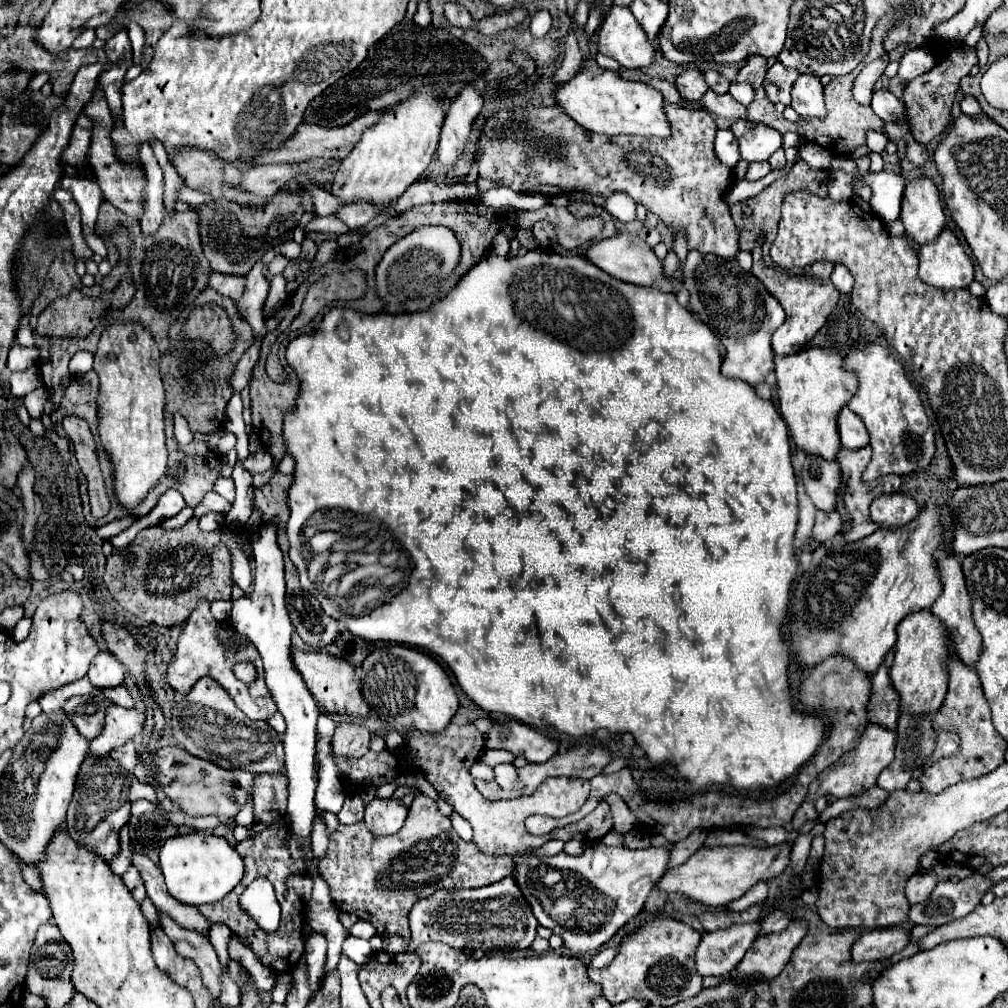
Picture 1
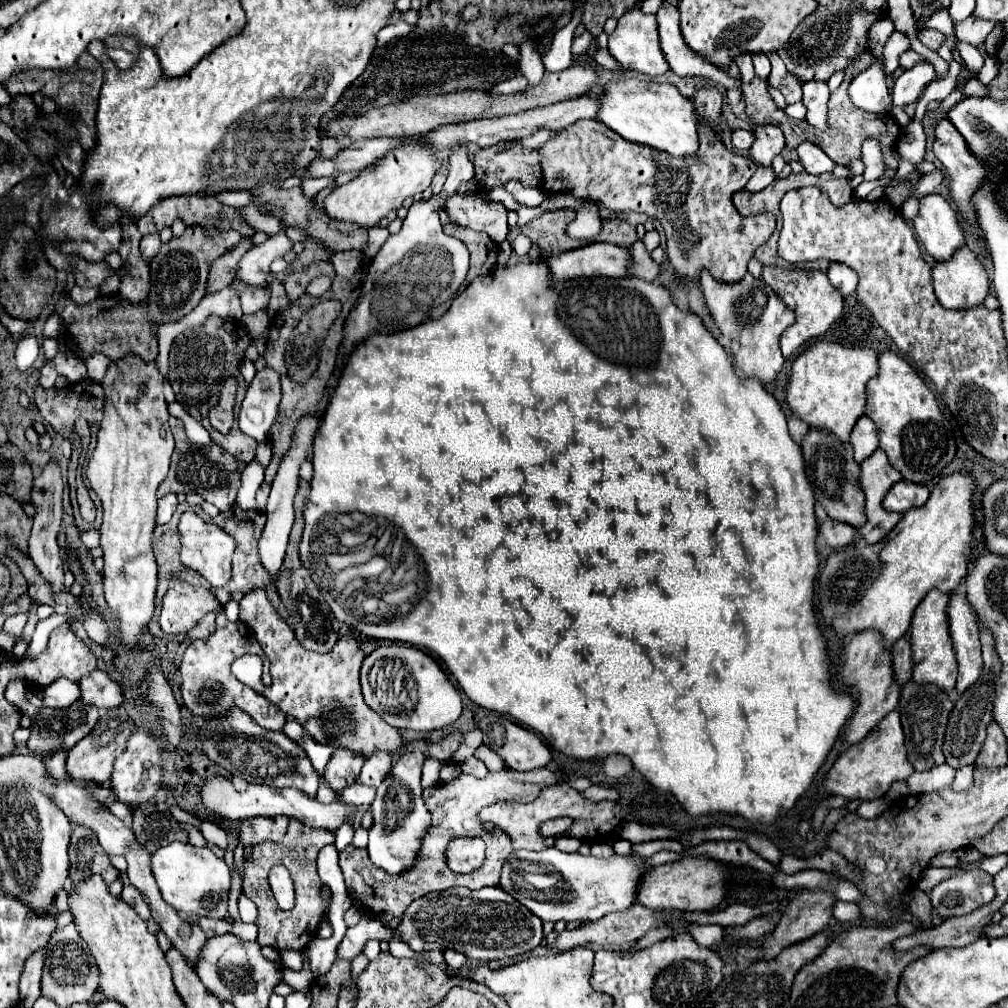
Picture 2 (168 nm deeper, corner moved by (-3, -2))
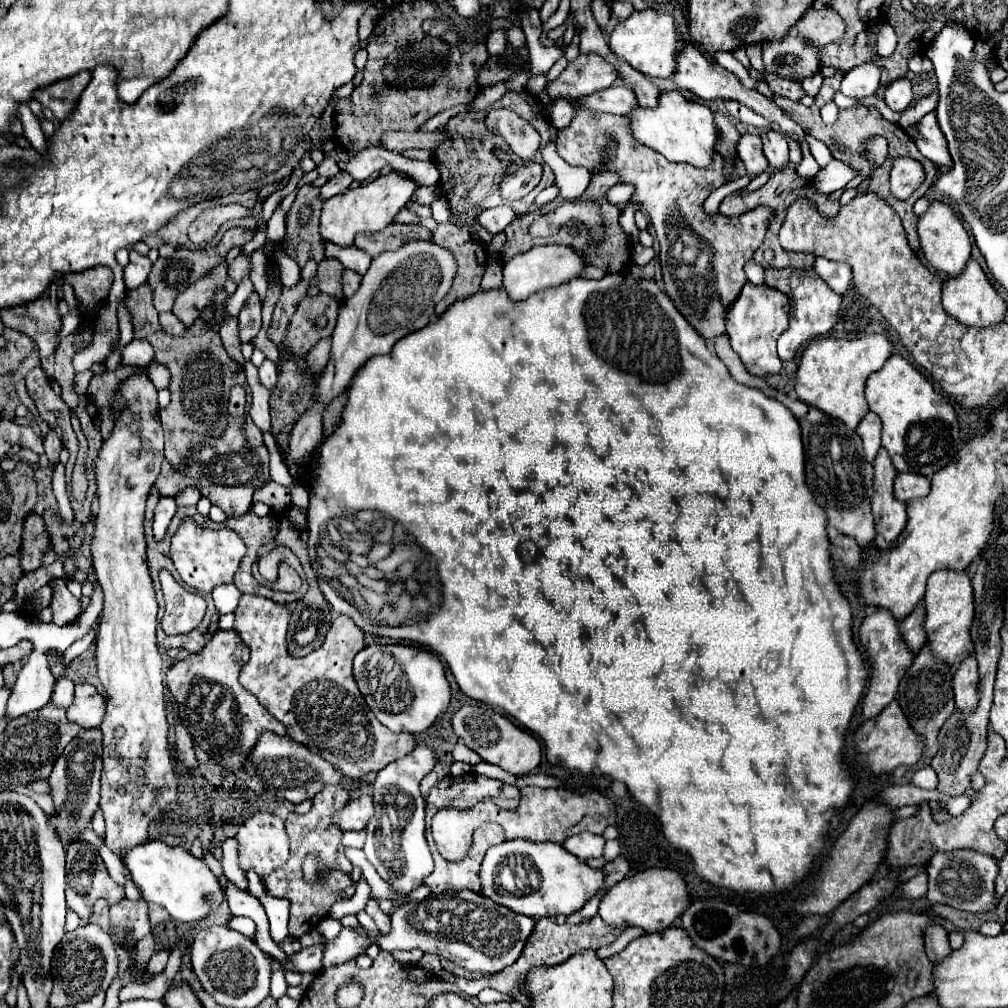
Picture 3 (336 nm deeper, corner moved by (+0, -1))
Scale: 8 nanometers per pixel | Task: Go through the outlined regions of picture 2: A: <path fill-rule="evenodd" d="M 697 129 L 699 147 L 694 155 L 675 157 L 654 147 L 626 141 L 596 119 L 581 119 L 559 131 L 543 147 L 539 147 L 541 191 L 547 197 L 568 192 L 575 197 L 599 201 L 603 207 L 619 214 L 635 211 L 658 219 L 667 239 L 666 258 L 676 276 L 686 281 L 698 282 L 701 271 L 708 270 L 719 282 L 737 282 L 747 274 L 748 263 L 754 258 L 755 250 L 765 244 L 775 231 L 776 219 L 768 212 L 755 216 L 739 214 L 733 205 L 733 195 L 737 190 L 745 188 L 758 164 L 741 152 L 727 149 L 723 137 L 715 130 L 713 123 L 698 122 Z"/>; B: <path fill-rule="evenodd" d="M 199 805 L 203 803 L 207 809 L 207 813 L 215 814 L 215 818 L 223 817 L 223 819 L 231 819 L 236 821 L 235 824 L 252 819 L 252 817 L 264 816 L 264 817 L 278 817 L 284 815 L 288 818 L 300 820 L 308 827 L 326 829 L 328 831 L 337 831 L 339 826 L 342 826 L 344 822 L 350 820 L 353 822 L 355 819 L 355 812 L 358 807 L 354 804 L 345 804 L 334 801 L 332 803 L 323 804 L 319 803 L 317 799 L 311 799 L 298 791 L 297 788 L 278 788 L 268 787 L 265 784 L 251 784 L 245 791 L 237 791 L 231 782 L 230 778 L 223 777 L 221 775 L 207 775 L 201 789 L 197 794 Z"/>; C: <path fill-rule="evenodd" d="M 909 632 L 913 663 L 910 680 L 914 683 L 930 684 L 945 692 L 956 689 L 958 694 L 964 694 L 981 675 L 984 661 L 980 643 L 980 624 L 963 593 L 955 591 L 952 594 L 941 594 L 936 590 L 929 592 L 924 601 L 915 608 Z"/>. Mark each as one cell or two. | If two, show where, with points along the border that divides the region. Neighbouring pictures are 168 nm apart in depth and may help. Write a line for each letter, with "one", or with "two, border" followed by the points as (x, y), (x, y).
A: one
B: one
C: two, border (950, 594), (945, 611), (954, 657), (957, 663), (955, 688)

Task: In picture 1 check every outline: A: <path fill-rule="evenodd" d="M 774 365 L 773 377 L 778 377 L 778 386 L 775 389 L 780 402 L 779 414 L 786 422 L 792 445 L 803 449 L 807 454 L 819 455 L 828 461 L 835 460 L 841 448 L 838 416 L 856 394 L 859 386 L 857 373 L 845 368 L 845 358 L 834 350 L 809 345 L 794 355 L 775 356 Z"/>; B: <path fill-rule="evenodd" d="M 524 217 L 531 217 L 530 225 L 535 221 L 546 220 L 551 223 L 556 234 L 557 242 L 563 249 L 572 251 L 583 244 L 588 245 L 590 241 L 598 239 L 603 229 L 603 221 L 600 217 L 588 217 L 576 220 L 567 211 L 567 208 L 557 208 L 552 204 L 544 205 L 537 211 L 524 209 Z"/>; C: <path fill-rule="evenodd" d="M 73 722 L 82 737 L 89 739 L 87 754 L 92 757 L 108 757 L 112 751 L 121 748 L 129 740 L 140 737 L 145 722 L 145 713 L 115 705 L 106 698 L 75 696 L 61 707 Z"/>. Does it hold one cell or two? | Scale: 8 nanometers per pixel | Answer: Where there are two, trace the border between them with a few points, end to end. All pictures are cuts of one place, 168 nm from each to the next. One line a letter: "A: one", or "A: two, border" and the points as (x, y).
A: one
B: one
C: two, border (111, 702), (105, 709), (101, 731), (89, 740)

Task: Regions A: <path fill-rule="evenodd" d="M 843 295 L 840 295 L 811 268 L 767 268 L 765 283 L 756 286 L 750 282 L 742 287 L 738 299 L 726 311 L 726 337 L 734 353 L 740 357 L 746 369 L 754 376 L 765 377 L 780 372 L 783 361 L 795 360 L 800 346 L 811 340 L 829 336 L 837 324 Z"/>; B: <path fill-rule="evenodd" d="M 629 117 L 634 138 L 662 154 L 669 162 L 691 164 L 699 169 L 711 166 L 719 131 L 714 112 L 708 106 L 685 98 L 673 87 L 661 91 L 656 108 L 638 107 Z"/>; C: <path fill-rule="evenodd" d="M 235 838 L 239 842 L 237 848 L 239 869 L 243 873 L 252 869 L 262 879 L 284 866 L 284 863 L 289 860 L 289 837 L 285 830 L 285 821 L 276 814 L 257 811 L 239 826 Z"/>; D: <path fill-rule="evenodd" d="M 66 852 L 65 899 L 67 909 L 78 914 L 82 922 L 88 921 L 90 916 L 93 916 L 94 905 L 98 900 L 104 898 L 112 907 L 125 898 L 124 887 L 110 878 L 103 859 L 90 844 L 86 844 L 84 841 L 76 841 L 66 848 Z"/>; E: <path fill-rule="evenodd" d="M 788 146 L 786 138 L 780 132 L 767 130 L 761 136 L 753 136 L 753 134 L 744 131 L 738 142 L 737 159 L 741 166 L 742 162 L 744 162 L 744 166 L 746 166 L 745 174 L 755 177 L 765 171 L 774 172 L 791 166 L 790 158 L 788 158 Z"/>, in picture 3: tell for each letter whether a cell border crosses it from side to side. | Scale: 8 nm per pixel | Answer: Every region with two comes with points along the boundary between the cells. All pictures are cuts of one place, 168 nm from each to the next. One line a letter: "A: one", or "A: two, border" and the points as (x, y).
A: two, border (765, 283), (781, 291), (790, 302), (788, 326), (776, 340), (776, 352), (782, 361)
B: one
C: one
D: one
E: two, border (761, 136), (762, 150), (770, 170)

